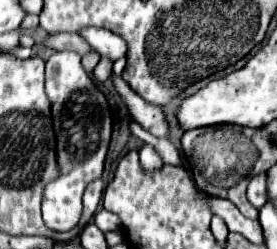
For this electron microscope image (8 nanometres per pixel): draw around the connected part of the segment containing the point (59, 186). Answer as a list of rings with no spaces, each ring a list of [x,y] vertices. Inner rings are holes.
[[[73,50],[51,54],[45,68],[45,90],[53,110],[61,176],[45,188],[41,210],[43,210],[43,220],[49,228],[69,230],[79,222],[81,196],[85,186],[103,174],[115,118],[113,112],[109,110],[109,102],[105,94],[95,86],[95,82],[83,68],[81,54]]]

